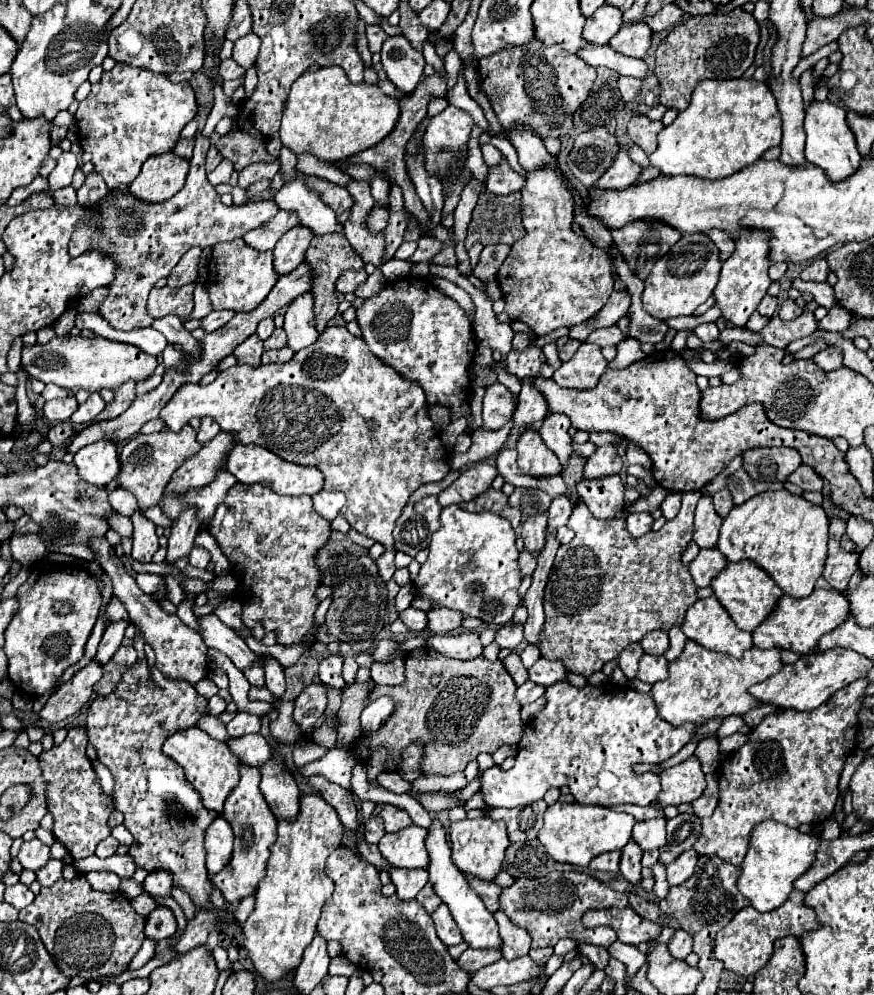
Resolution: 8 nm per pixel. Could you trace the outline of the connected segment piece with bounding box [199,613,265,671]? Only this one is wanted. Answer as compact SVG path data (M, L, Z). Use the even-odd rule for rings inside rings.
M213 613L201 617L199 625L201 625L201 635L203 635L205 645L207 647L215 647L221 653L225 653L235 663L235 667L239 671L245 671L245 669L249 669L255 663L261 663L261 665L265 663L265 657L255 655L245 645L245 641L231 627L221 623Z

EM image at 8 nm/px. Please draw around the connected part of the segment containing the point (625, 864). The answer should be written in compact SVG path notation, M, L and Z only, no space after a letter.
M633 839L621 849L621 873L629 883L641 881L641 855L643 849Z

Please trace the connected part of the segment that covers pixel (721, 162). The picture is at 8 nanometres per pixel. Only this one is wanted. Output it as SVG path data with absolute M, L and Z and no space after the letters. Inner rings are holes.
M755 79L703 81L695 87L691 103L659 133L659 147L649 155L663 175L693 175L723 179L755 163L767 149L781 143L781 115L767 83Z

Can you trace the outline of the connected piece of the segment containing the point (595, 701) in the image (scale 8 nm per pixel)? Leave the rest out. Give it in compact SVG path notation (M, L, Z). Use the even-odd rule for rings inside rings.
M561 681L545 691L545 699L547 699L545 709L525 725L525 735L519 741L519 751L513 769L501 771L495 765L483 771L481 793L485 795L489 807L523 807L527 803L543 799L547 789L563 787L563 785L571 789L575 801L587 805L603 805L603 807L621 805L621 803L649 805L655 801L659 793L659 779L653 773L635 775L633 767L637 763L667 761L683 745L687 745L699 729L693 723L685 723L683 727L673 727L671 723L663 721L653 707L651 695L639 693L635 689L629 689L629 695L623 693L605 695L603 687L587 685L583 689L577 689L567 681Z

